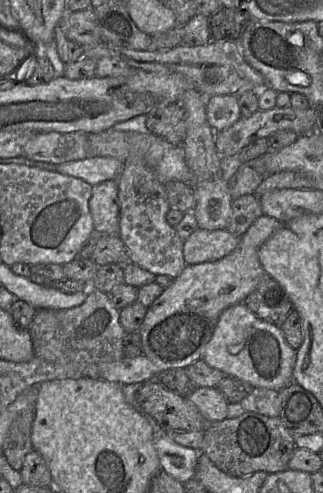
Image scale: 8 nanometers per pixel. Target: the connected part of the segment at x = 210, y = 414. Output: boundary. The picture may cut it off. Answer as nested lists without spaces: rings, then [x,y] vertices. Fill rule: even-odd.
[[[217,387],[196,388],[187,398],[198,408],[208,423],[227,418],[229,402]]]

